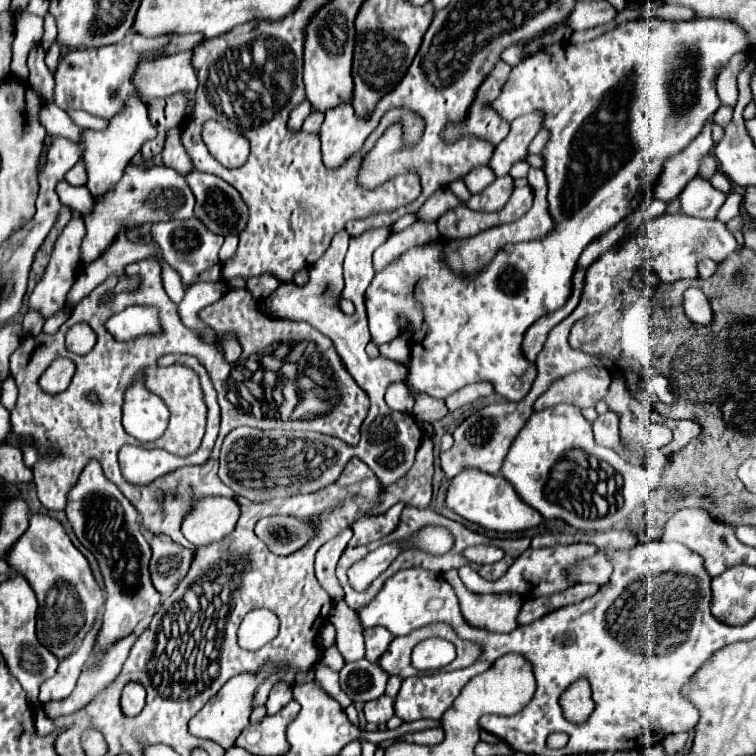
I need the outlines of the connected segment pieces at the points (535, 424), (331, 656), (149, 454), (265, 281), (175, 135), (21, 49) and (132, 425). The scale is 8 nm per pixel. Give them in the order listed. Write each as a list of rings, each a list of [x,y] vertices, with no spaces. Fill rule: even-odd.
[[[555,405],[533,413],[511,443],[501,473],[515,487],[519,497],[543,513],[545,519],[561,519],[579,531],[607,531],[623,521],[629,513],[633,513],[639,505],[649,503],[655,493],[655,481],[649,469],[643,465],[633,465],[613,449],[597,445],[593,439],[591,423],[575,405]]]
[[[333,643],[331,647],[327,647],[325,649],[325,655],[323,655],[323,663],[327,663],[331,669],[335,669],[335,671],[339,671],[341,667],[343,667],[343,657],[341,657],[341,653],[337,651],[337,645]]]
[[[123,445],[119,449],[119,465],[127,481],[137,485],[147,485],[159,475],[185,465],[185,457],[176,457],[159,447],[145,445]]]
[[[265,273],[265,275],[259,275],[259,277],[251,277],[247,281],[247,289],[251,289],[255,299],[269,297],[279,285],[281,285],[281,281],[275,275],[271,275],[271,273]]]
[[[171,129],[171,137],[167,137],[167,145],[163,149],[163,163],[171,169],[175,169],[179,175],[189,175],[195,167],[187,151],[183,149],[183,143],[179,139],[179,129]]]
[[[21,11],[15,15],[15,39],[12,45],[12,61],[10,65],[11,73],[27,81],[29,70],[27,58],[31,47],[36,42],[43,39],[43,19],[37,15],[31,15],[27,11]]]
[[[141,379],[129,387],[123,405],[123,427],[129,435],[139,441],[155,441],[165,432],[169,415],[167,406],[143,387]]]

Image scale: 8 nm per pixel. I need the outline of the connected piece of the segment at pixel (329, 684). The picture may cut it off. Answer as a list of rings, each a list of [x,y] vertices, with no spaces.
[[[327,669],[327,671],[321,671],[319,675],[317,675],[317,681],[323,685],[323,689],[327,689],[327,693],[331,693],[331,697],[335,697],[339,703],[343,703],[345,707],[351,703],[351,699],[341,691],[341,687],[339,687],[339,675],[335,673],[335,671],[331,671],[331,669]]]

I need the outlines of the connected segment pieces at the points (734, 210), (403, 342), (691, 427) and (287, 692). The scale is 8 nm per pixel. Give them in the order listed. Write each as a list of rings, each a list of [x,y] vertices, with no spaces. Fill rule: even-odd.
[[[727,193],[727,199],[725,199],[725,203],[721,205],[721,209],[719,209],[719,213],[717,213],[717,219],[723,221],[723,223],[727,223],[727,221],[731,221],[733,217],[737,217],[737,215],[739,215],[741,199],[743,199],[743,197],[741,197],[739,193]]]
[[[397,337],[397,339],[393,339],[393,341],[385,343],[385,345],[381,345],[379,351],[381,351],[383,357],[393,359],[393,361],[399,361],[399,363],[403,363],[403,361],[409,357],[407,339],[401,339],[401,337]]]
[[[659,417],[659,423],[667,425],[673,431],[673,439],[669,445],[665,445],[665,453],[673,453],[683,449],[691,439],[695,439],[701,433],[701,425],[697,421],[673,421],[673,419],[663,419]]]
[[[279,681],[279,685],[275,683],[271,693],[269,693],[269,699],[267,699],[267,713],[269,715],[275,715],[277,711],[281,711],[289,701],[293,699],[293,687],[287,685],[285,681]],[[285,685],[285,687],[281,687]]]

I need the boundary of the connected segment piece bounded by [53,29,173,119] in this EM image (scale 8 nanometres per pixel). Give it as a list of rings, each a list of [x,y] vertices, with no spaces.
[[[129,29],[125,39],[119,43],[99,49],[75,49],[69,51],[55,71],[55,93],[53,103],[63,109],[83,109],[91,115],[99,117],[115,117],[119,111],[123,111],[123,105],[129,97],[141,97],[137,87],[133,84],[133,75],[141,63],[155,61],[159,55],[145,57],[147,53],[165,49],[171,43],[173,35],[159,35],[159,37],[143,37],[141,33]]]

